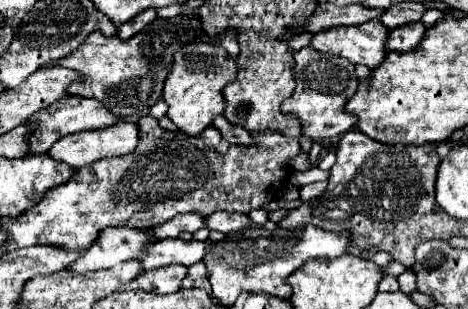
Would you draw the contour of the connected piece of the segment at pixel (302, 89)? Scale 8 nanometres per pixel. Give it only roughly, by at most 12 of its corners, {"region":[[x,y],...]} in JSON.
{"region":[[293,53],[295,115],[311,141],[341,137],[357,123],[343,105],[357,91],[351,61]]}

